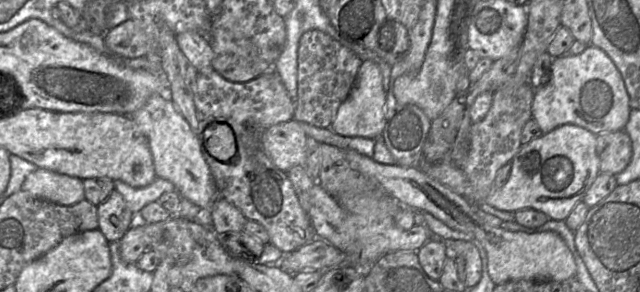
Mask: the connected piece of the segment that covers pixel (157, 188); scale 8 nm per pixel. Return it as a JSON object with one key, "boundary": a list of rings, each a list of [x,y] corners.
{"boundary":[[[156,177],[151,184],[141,188],[135,188],[121,180],[115,180],[113,190],[123,196],[128,208],[137,216],[144,206],[158,201],[163,193],[174,191],[175,187],[170,181]]]}

